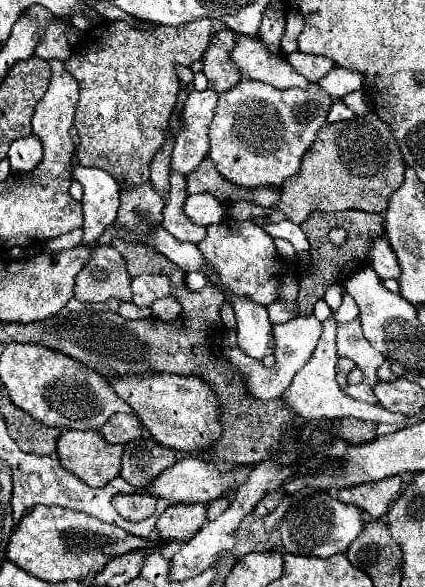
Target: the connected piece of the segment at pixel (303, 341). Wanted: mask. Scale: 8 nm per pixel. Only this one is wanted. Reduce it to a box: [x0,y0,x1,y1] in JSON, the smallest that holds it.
[223,315,323,401]

